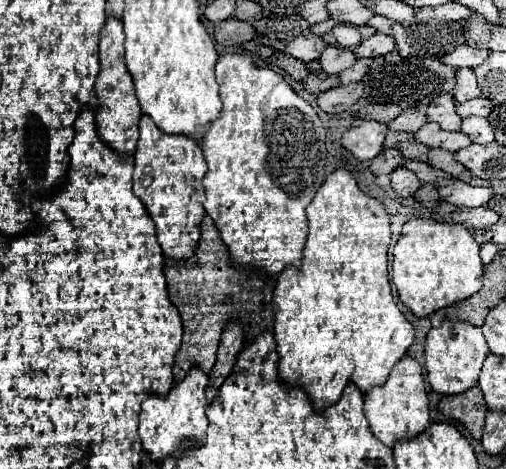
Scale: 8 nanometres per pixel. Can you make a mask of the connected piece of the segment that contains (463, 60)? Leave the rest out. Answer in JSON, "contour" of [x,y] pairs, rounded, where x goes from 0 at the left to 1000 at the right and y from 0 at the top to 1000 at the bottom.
{"contour":[[[917,94],[917,98],[905,98],[897,111],[889,111],[885,119],[877,119],[874,128],[877,128],[885,141],[893,141],[893,145],[917,145],[917,141],[941,145],[941,141],[949,141],[964,119],[968,119],[964,107],[941,107],[941,102],[925,98],[925,94]]]}

